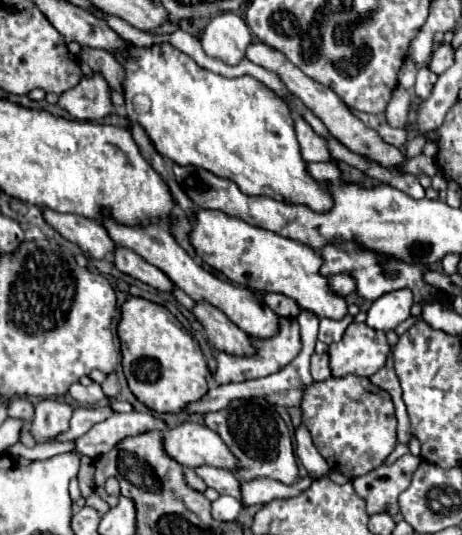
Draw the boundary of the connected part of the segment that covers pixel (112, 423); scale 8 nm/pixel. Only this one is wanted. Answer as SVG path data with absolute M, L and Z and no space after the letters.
M112 413L102 423L96 423L84 437L76 439L76 451L92 459L108 453L122 439L142 435L146 431L166 431L168 423L152 413Z

